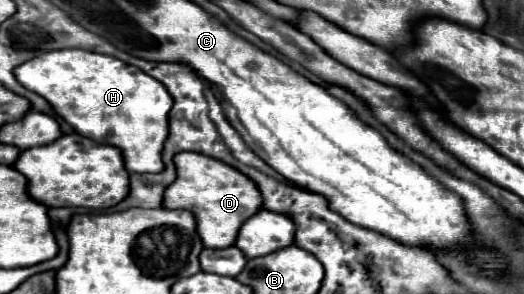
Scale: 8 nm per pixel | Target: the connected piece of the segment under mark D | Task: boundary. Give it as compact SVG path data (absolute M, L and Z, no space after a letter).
M180 152L174 156L174 164L176 180L164 190L162 206L170 210L190 210L196 216L196 230L202 238L204 248L232 246L242 222L252 216L256 208L262 206L256 184L244 174L240 174L236 168L198 152Z

